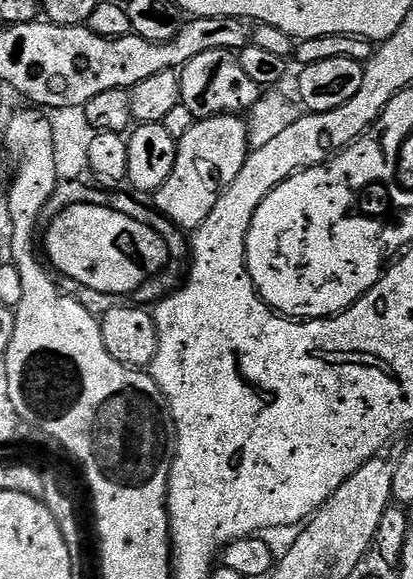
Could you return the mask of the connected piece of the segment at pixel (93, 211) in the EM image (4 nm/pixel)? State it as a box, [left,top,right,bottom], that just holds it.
[45,202,167,297]

